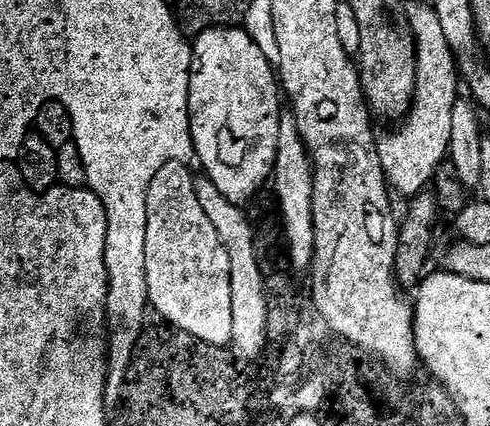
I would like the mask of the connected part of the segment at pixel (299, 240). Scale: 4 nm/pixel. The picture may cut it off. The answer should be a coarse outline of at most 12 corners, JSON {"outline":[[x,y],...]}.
{"outline":[[283,115],[272,189],[290,267],[314,263],[314,163]]}

